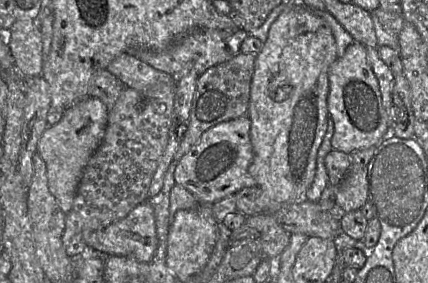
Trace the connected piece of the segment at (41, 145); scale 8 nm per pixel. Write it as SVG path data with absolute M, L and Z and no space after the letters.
M87 97L65 109L60 121L48 127L38 141L37 152L46 165L48 188L64 214L73 204L81 174L105 135L108 109L98 98Z

